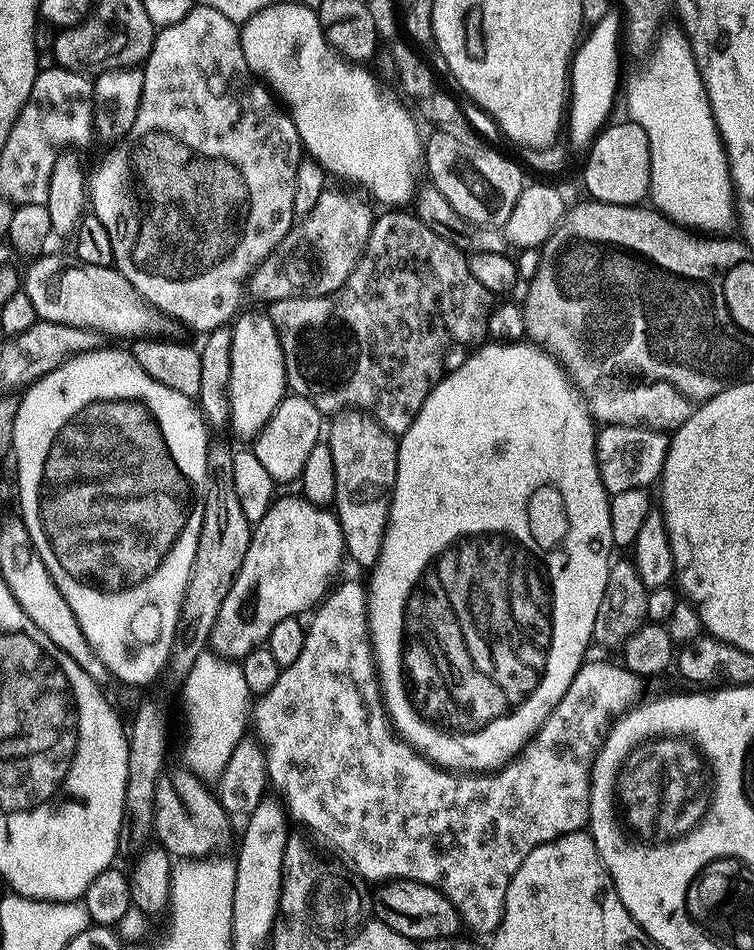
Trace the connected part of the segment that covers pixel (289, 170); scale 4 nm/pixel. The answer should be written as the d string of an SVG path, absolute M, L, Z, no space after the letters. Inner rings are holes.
M203 2L197 3L181 21L161 27L157 31L156 41L152 43L148 59L143 61L142 67L144 85L142 86L142 102L138 106L138 116L134 118L134 124L130 126L128 132L113 143L116 145L101 158L100 165L87 177L86 187L90 212L98 218L98 222L102 222L102 226L106 226L106 234L110 234L110 246L114 246L114 267L127 280L132 277L132 274L160 274L162 268L168 268L172 264L180 266L182 280L184 278L192 280L200 276L200 280L196 280L196 300L155 300L152 307L165 312L168 316L173 316L176 320L181 320L188 328L197 328L201 334L207 334L215 328L227 325L241 311L240 299L246 296L246 285L256 268L280 245L284 235L294 227L292 214L294 186L296 185L296 171L302 159L300 135L291 116L281 107L271 91L257 80L250 66L246 66L246 54L242 54L237 21L226 18L226 14L206 6ZM248 174L250 174L250 182L264 184L264 180L268 180L268 184L264 184L268 188L268 200L272 202L272 206L276 206L276 212L262 212L262 226L258 226L260 230L248 230L248 228L256 228L256 226L248 226L252 224L252 212L256 212L256 196L252 196L252 184L248 184Z

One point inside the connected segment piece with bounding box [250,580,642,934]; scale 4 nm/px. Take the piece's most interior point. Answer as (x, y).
(344, 772)

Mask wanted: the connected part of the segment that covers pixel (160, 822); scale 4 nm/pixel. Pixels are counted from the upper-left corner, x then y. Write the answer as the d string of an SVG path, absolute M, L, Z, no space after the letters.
M190 770L176 772L173 776L165 775L159 781L159 791L156 794L156 820L154 836L159 847L163 848L173 858L208 858L219 848L228 844L232 836L232 828L228 825L230 815L217 800L217 793L199 776L195 776Z

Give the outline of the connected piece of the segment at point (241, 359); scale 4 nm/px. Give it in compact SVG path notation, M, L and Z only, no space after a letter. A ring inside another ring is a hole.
M241 311L231 325L229 404L232 410L230 428L242 439L251 441L286 395L288 375L284 372L284 355L274 322L263 311Z

